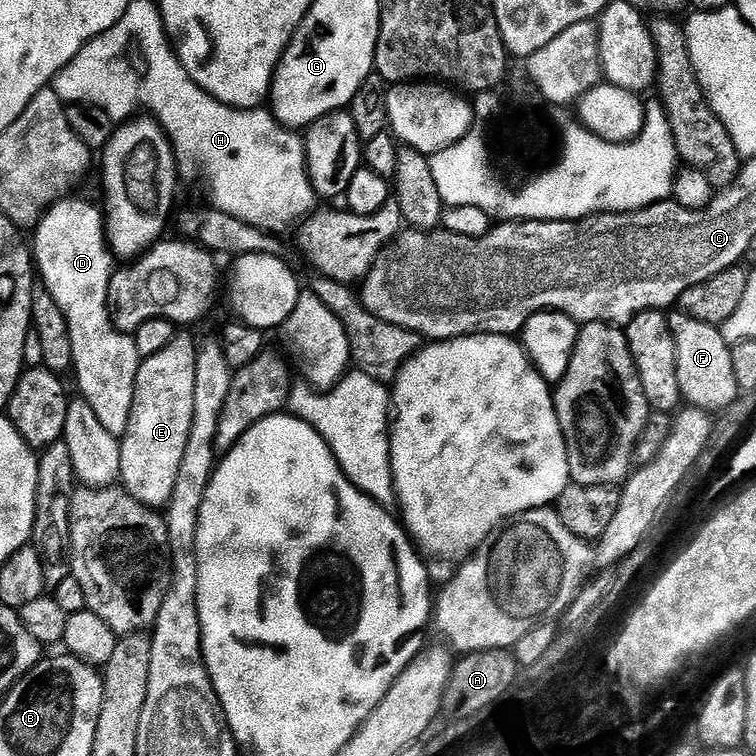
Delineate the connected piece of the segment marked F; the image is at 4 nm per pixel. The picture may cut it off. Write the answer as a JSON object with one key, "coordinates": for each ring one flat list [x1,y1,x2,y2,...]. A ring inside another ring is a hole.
{"coordinates":[[682,311,668,316,668,325,674,334,674,346,678,354,678,386,681,397,693,408,703,408,709,414,719,414,730,407,741,395,734,378,732,345,726,342,723,331,717,325,698,322]]}

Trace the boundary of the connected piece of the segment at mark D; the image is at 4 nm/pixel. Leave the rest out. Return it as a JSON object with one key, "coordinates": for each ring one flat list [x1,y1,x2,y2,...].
{"coordinates":[[65,198,52,205,47,212,40,218,39,224,34,229,34,235,36,235,36,241,31,241,30,248,34,253,34,268,42,279,42,287,46,289,54,298,54,302,58,302,58,310,64,312,64,317,68,323,68,329,70,330,70,346,72,347,72,368,74,373,76,372,76,384,80,387,79,395,86,402,90,402,90,410,94,410,94,418,98,418,98,422,102,422,102,426,106,426,106,430,110,430,110,434,114,434,117,438,123,438,126,434,126,426,130,426,130,410,134,406,134,386,136,385,136,375,140,369,141,356,136,349,135,339,131,335,122,333,117,330,112,321,109,319,108,304,107,304,107,290,110,286,111,278,114,273,114,265,112,266,112,260,114,261,113,253,108,247,108,241,106,239,106,225,104,218,99,207,96,208,92,204,87,204,84,200,72,200,73,198]]}

